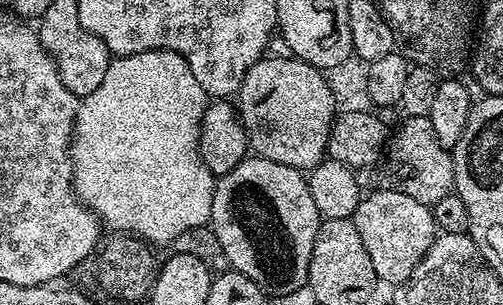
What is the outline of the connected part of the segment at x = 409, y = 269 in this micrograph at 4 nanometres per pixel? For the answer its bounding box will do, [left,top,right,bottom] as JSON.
[353,188,437,287]

